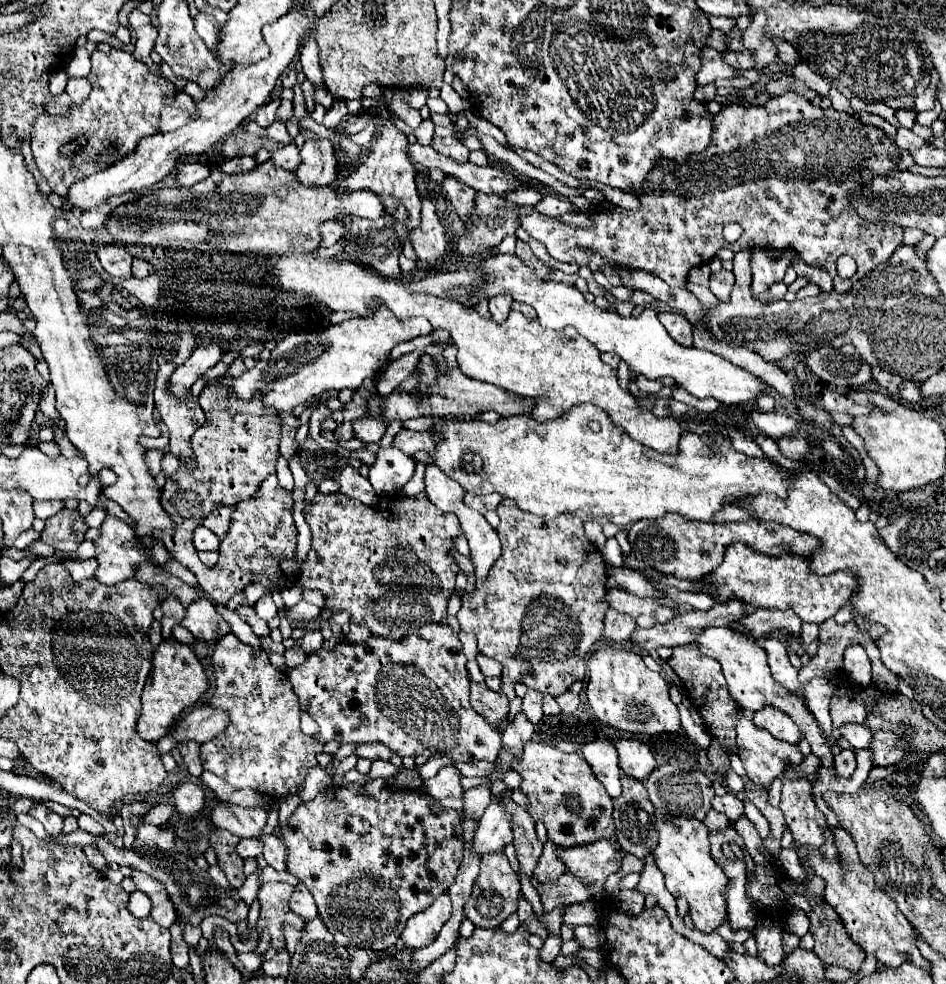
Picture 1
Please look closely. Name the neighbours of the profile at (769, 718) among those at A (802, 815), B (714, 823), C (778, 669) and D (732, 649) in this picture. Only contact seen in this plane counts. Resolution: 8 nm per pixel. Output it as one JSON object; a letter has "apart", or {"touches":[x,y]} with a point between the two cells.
{"A":"apart","B":"apart","C":"apart","D":{"touches":[784,713]}}

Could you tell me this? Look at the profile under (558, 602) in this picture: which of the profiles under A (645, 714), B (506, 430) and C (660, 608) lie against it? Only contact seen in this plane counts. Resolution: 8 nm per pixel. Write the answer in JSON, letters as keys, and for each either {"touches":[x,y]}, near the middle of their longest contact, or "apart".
{"A":{"touches":[587,663]},"B":{"touches":[539,515]},"C":{"touches":[604,601]}}

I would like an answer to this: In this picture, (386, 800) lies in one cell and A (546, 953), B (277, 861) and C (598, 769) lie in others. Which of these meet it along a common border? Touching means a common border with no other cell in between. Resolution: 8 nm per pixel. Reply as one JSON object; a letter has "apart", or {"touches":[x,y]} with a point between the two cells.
{"A":"apart","B":{"touches":[285,853]},"C":"apart"}

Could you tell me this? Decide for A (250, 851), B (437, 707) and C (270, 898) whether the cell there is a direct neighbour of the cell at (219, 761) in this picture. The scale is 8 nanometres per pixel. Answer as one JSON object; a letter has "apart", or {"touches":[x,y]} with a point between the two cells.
{"A":"apart","B":{"touches":[294,692]},"C":"apart"}

